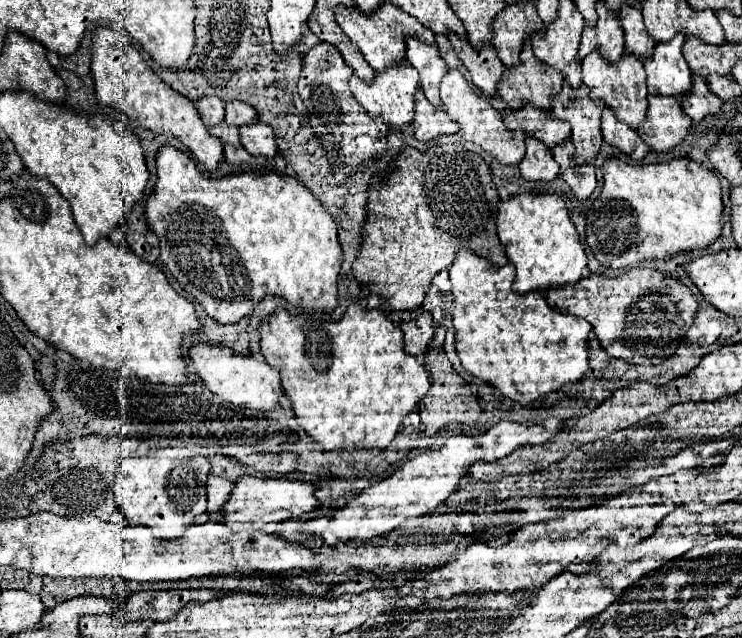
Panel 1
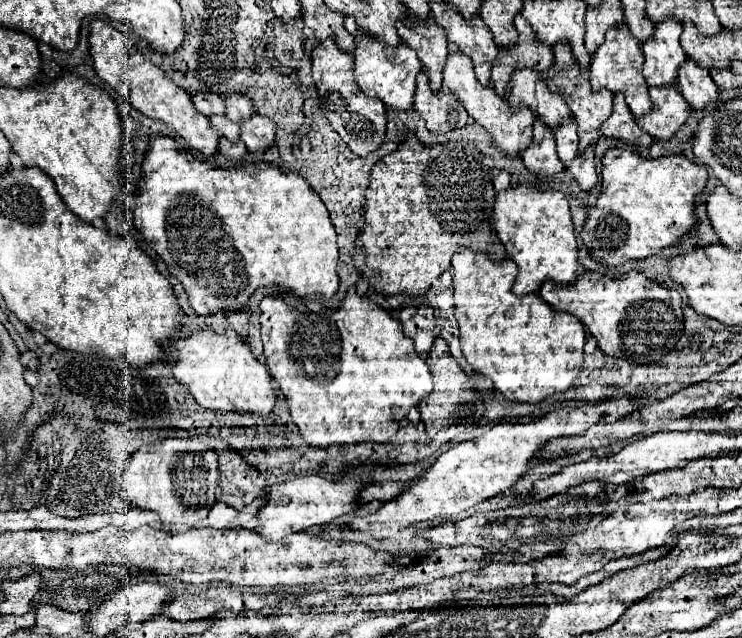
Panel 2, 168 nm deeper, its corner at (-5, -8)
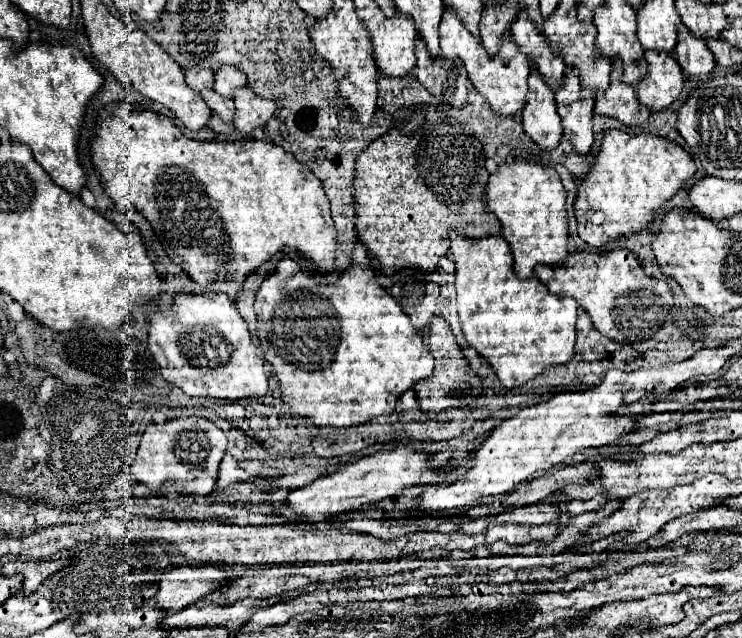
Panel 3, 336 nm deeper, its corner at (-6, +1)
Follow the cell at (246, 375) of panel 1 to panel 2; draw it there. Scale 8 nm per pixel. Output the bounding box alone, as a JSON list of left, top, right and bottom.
[171,329,277,415]

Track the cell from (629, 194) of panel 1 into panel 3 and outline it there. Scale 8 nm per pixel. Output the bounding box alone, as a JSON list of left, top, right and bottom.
[574,130,694,248]

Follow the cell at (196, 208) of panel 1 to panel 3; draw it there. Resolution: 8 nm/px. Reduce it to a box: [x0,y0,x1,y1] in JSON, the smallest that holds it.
[92,102,336,284]

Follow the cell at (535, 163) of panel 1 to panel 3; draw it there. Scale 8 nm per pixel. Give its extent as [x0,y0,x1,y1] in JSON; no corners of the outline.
[522,72,562,150]

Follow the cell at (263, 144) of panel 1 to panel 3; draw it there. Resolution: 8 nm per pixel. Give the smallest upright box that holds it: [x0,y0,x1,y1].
[234,88,276,134]

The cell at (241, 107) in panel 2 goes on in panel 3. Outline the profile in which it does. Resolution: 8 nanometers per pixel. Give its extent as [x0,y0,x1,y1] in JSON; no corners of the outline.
[214,66,248,96]

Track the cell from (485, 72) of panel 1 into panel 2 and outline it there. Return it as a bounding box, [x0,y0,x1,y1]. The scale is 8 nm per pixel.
[431,1,497,85]

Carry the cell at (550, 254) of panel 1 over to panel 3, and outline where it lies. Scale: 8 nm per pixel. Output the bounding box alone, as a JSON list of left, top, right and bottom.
[488,160,568,278]

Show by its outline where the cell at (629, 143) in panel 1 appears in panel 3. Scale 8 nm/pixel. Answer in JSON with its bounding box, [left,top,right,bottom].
[594,60,650,128]

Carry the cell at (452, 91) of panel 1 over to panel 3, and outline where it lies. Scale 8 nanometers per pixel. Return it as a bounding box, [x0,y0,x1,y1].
[440,8,530,116]

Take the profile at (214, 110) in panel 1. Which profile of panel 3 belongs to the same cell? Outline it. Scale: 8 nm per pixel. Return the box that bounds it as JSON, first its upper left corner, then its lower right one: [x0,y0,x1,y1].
[186,68,214,92]

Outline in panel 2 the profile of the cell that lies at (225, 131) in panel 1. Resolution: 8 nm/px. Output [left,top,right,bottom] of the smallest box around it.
[209,115,241,141]

